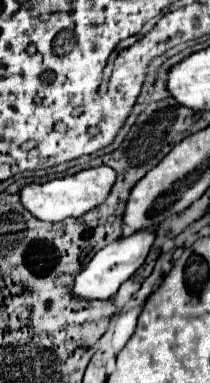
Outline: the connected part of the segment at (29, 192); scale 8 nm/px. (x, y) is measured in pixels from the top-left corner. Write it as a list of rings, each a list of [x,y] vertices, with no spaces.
[[[94,167],[94,169],[86,169],[86,171],[80,171],[72,177],[62,177],[62,179],[54,179],[54,181],[48,181],[44,185],[26,185],[22,191],[20,191],[20,199],[24,203],[24,207],[38,219],[42,221],[48,221],[48,223],[58,223],[58,221],[64,221],[68,217],[82,217],[86,215],[88,211],[92,211],[94,207],[102,205],[108,197],[108,191],[112,189],[116,181],[116,171],[112,167]]]

